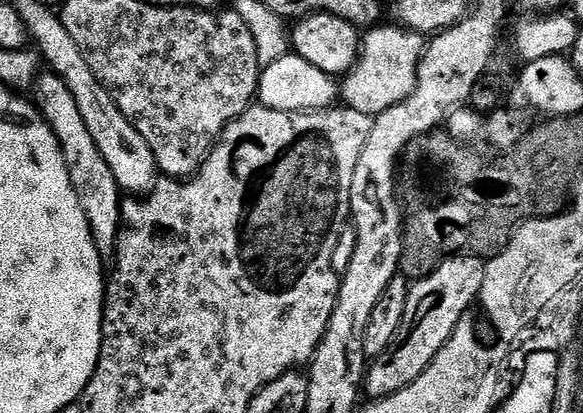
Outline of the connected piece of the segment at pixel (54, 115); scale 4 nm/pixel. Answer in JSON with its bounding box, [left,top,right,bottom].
[36,72,122,256]

